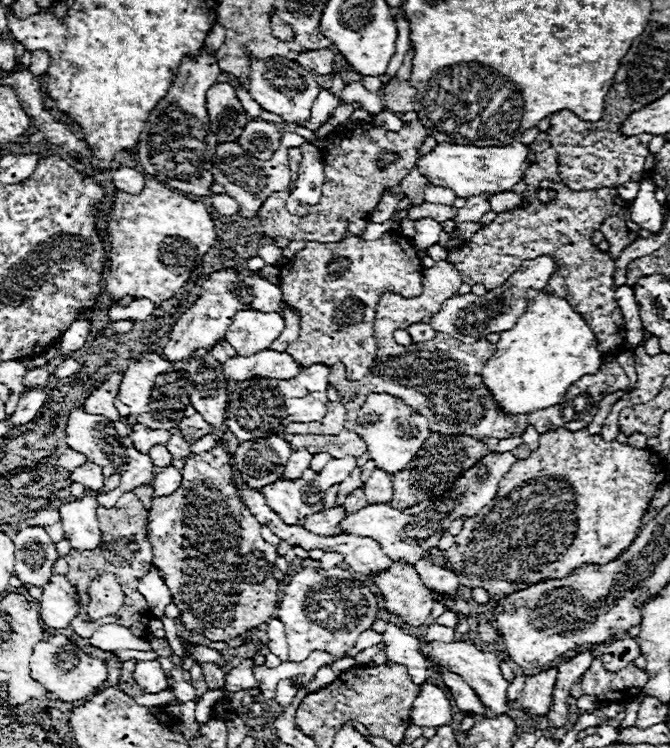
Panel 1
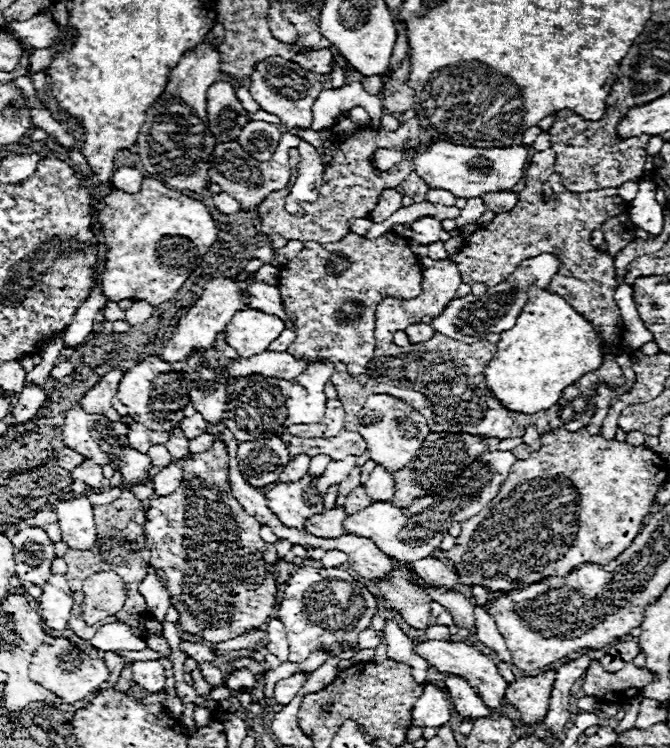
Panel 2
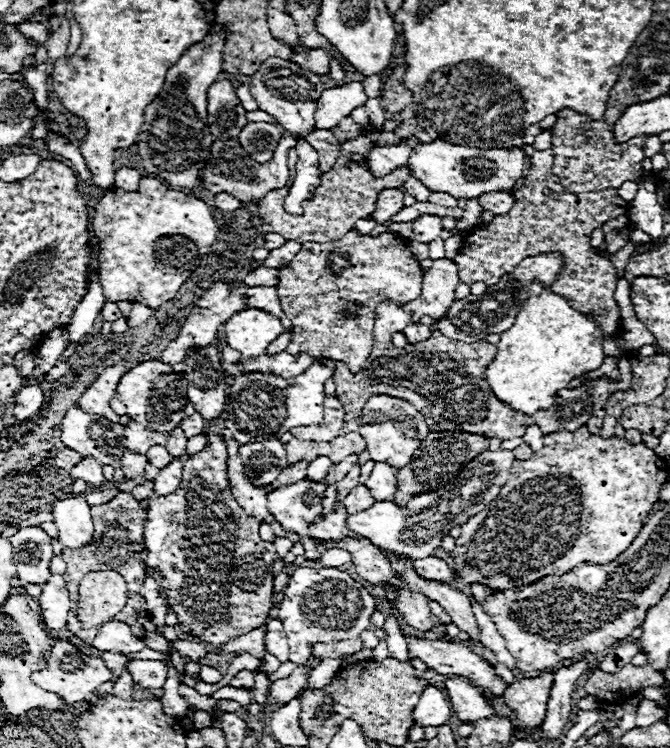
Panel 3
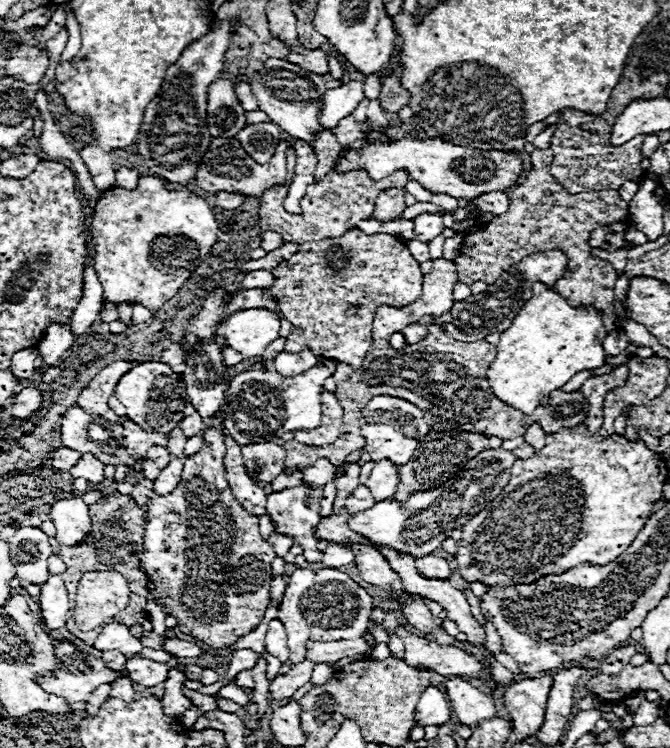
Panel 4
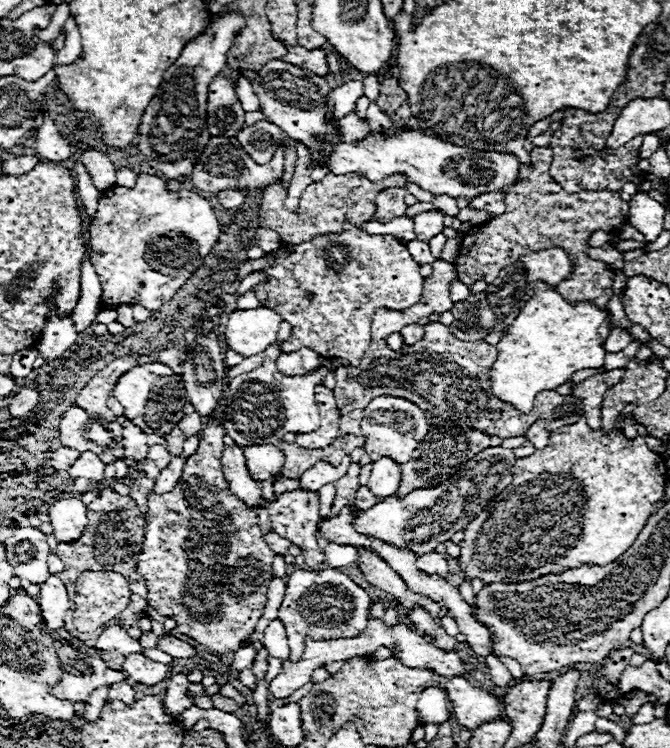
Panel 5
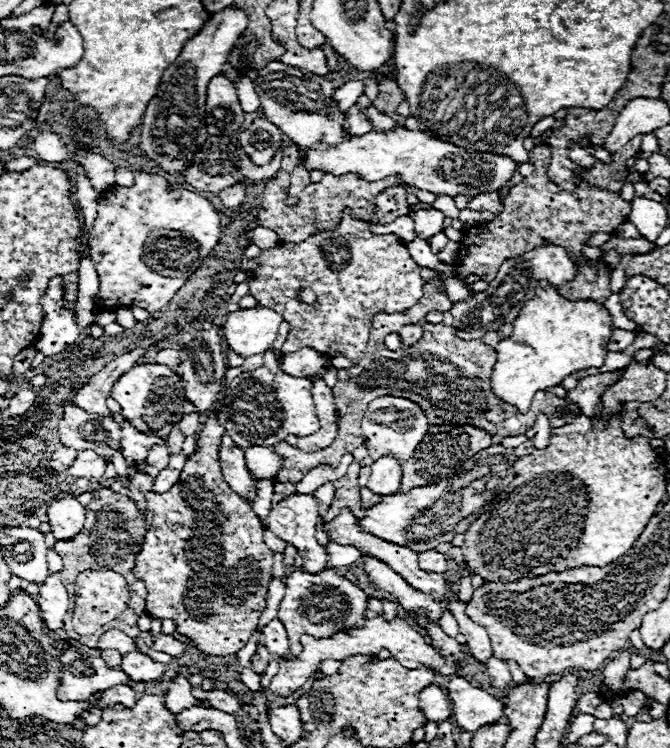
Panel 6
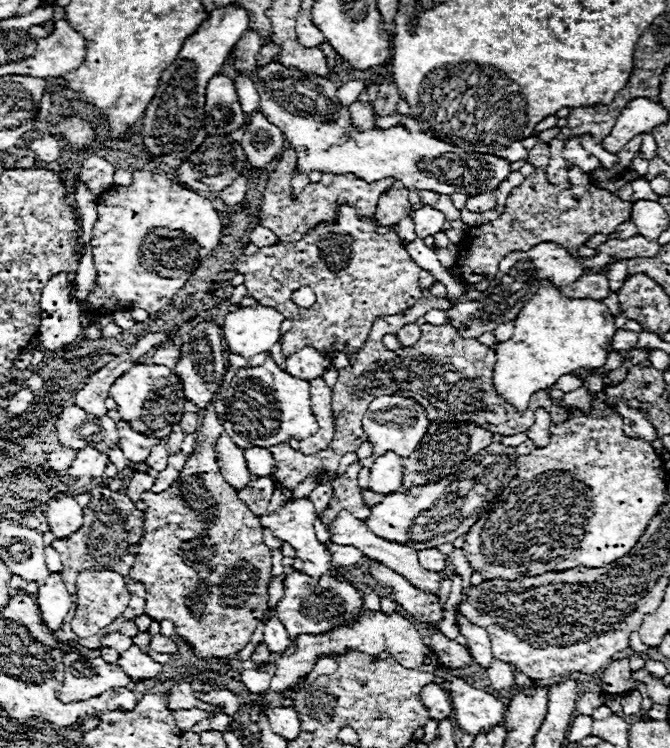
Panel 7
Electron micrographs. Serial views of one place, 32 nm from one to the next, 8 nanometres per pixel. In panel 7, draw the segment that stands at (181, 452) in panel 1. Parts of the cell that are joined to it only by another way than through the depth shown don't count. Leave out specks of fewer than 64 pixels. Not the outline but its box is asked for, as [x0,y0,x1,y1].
[166,426,184,454]

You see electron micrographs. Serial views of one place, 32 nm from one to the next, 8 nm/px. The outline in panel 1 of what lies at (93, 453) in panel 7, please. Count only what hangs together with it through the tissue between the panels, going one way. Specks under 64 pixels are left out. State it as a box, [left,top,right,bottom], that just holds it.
[72,462,104,490]

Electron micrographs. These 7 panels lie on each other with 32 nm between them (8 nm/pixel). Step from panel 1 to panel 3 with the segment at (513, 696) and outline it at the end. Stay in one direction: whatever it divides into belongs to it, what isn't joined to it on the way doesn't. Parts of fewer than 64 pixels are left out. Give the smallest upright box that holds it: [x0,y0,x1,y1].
[504,672,554,732]

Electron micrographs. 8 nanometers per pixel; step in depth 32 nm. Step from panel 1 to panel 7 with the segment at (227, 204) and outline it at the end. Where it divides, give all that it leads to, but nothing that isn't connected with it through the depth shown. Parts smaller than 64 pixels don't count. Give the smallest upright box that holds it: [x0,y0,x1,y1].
[220,174,248,206]

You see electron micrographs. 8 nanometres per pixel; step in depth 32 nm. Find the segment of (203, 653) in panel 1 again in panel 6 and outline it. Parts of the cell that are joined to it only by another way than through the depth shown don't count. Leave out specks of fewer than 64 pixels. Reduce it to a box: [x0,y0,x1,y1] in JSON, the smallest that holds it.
[152,634,184,656]

